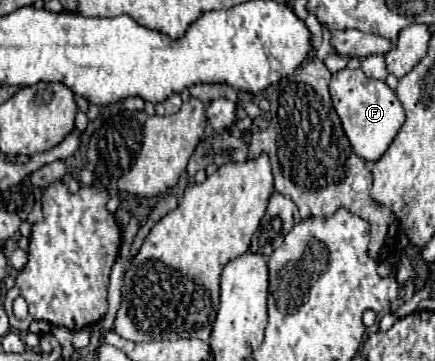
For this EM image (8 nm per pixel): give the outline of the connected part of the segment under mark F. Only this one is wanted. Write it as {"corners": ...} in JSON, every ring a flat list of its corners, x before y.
{"corners":[[341,69,329,83,333,107,343,123,351,147,365,161,377,161,405,123,405,109,385,81,369,79,361,69]]}

